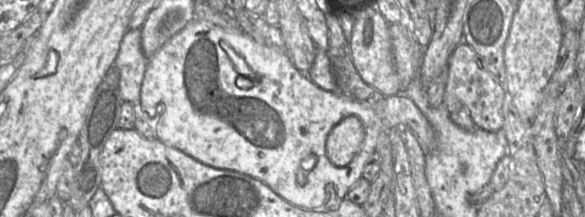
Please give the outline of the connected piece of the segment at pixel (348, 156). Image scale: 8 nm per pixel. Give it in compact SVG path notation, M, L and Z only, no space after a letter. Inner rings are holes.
M348 116L341 120L326 139L326 154L337 167L347 166L361 149L365 131L361 120Z

